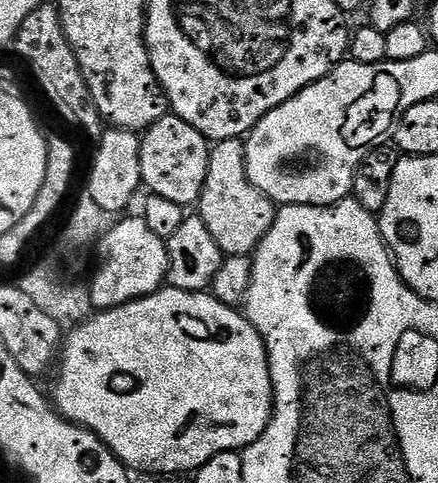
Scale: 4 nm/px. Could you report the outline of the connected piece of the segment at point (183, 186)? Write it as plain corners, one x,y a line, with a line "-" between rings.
168,113
160,121
156,121
141,136
140,173
143,184
153,194
168,197
168,201
176,201
176,205
189,208
197,204
204,190
204,181
208,177
208,161
211,144
188,121
180,116

